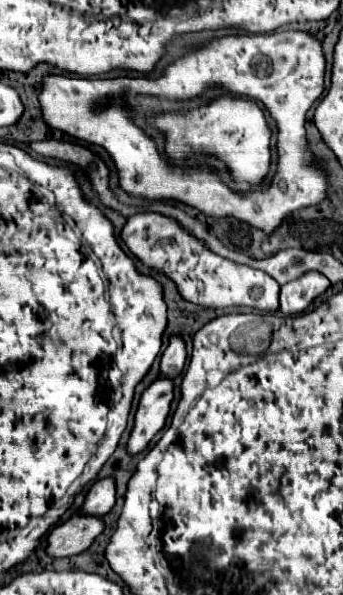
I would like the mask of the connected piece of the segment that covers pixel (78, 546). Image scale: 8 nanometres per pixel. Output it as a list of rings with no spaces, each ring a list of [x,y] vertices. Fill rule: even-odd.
[[[72,515],[66,523],[56,525],[48,535],[48,553],[54,557],[78,555],[92,545],[104,527],[102,517]]]

